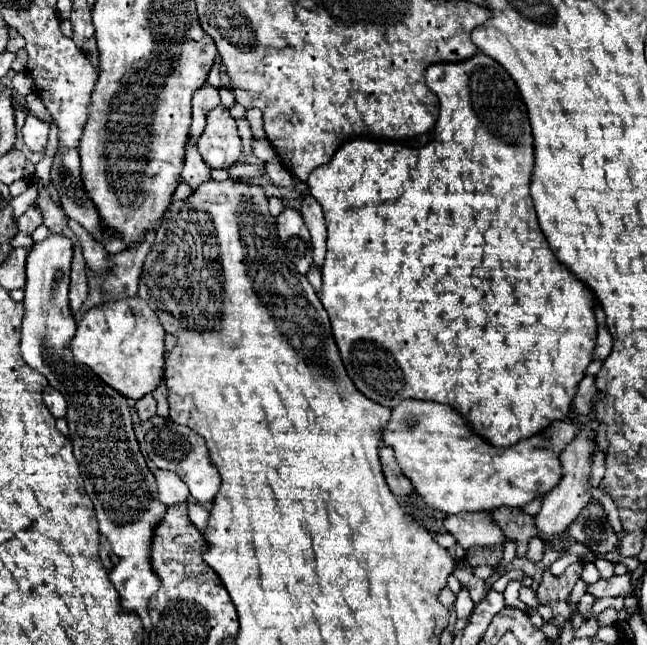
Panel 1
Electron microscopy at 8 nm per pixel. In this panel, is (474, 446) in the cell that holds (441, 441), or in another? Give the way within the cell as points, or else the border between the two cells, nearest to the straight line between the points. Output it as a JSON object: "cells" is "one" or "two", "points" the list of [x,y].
{"cells":"one","points":[[452,441]]}

